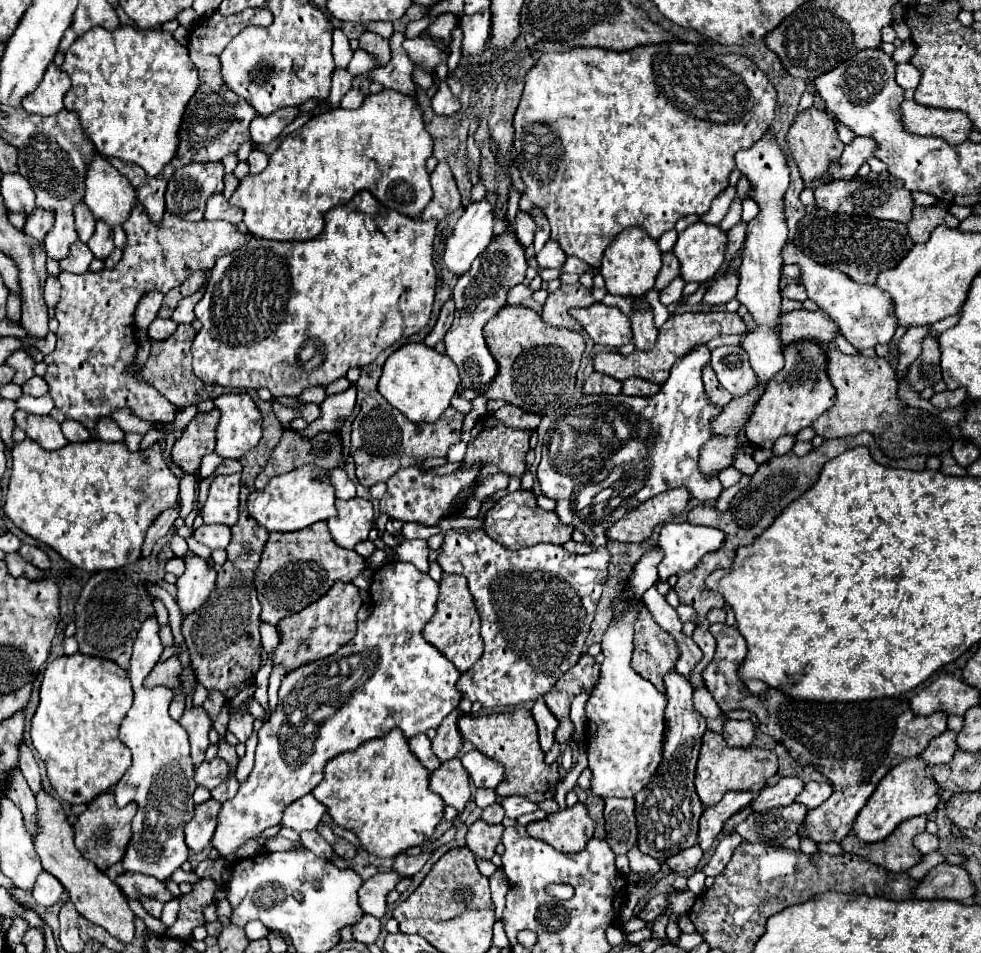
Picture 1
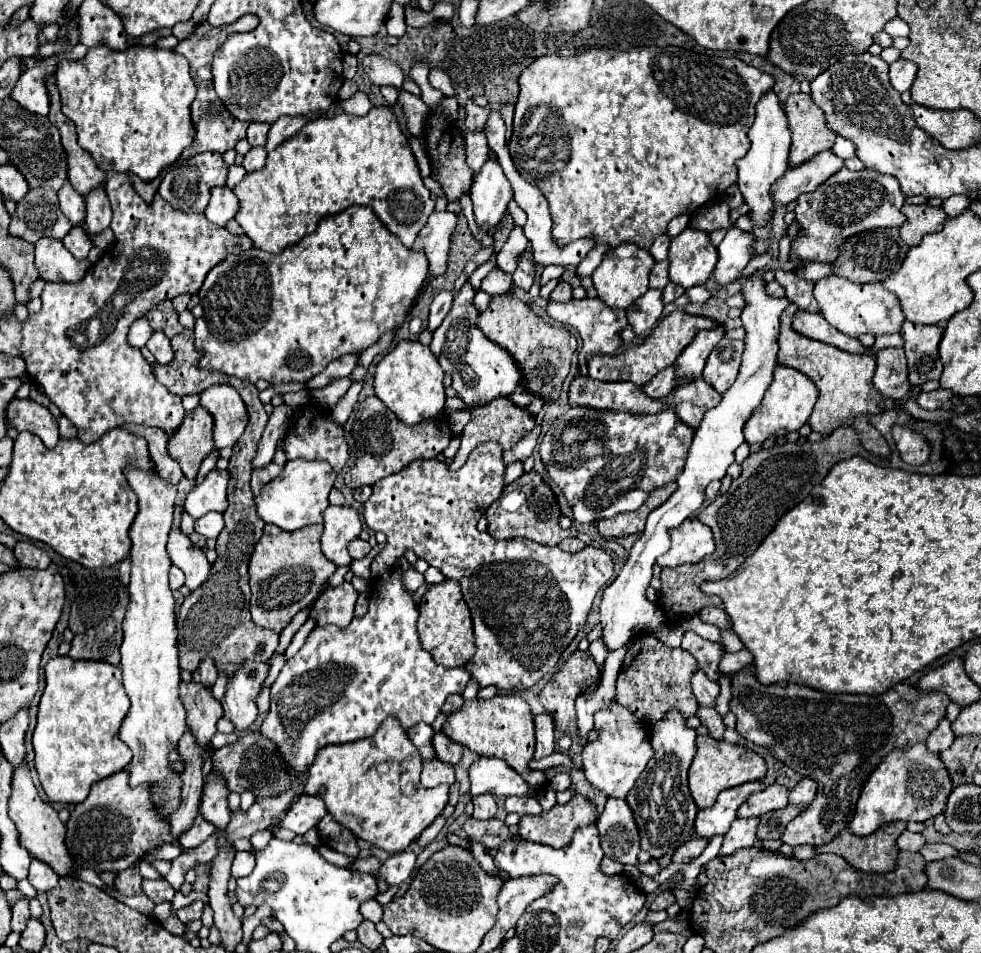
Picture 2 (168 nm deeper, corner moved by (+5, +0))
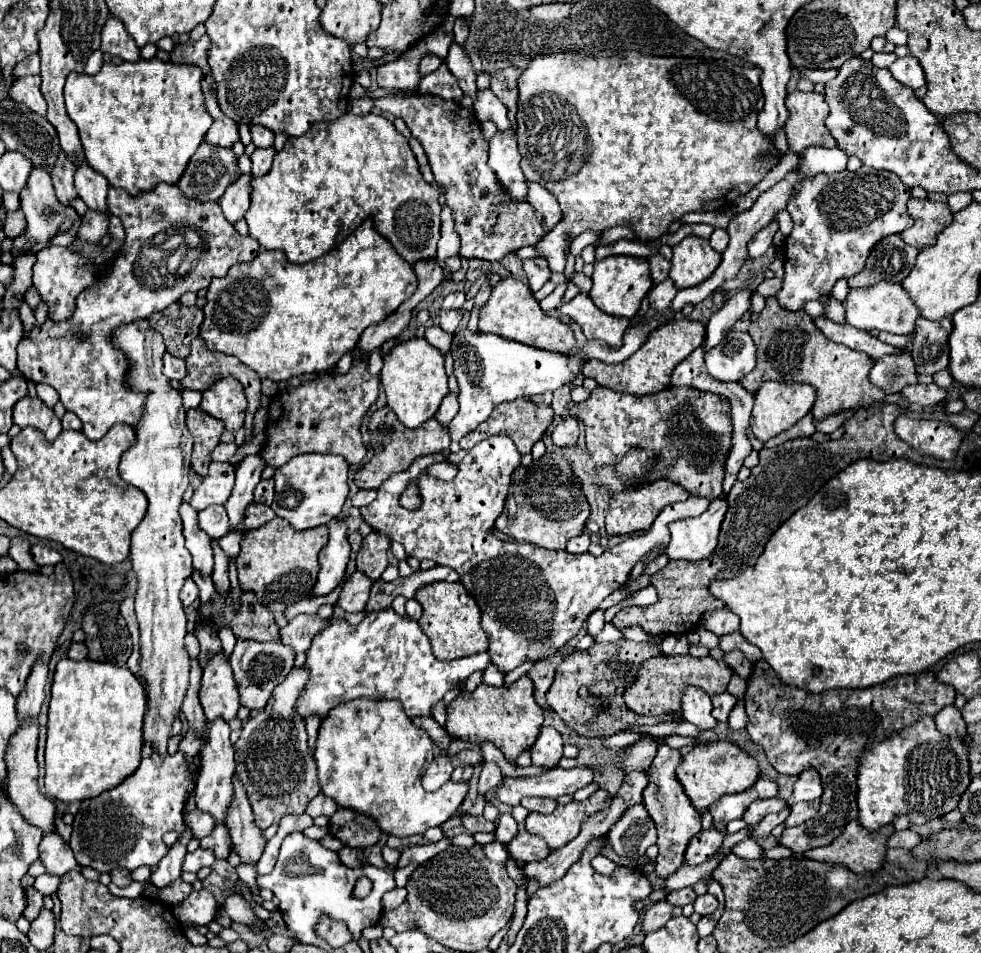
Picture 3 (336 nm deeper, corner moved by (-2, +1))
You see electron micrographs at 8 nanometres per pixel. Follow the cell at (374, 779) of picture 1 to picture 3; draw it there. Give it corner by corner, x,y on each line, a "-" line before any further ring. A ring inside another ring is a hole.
352,700
350,704
342,704
330,712
330,716
322,722
314,760
318,764
318,778
322,794
334,798
342,808
350,808
370,816
378,822
380,830
388,836
408,838
414,834
424,834
430,826
444,824
462,804
468,784
452,782
444,784
436,792
426,792
420,786
420,776
424,768
434,758
434,744
422,728
416,728
412,720
402,712
402,704
398,700

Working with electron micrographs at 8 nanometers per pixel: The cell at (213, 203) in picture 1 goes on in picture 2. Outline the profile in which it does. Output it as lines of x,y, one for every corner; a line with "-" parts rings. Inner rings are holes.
215,187
211,191
211,201
205,209
207,219
211,219
219,227
225,227
225,223
233,219
237,211
239,211
239,201
229,187

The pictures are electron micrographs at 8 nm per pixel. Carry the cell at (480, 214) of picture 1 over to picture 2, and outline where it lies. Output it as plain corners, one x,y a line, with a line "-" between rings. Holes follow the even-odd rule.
489,157
477,173
471,187
473,213
483,231
491,231
507,211
507,203
513,199
513,189
503,175
501,165

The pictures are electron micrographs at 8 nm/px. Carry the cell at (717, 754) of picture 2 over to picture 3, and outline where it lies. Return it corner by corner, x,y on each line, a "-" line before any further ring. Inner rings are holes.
726,740
696,744
690,750
690,754
686,754
684,762
678,766
678,780
682,782
684,792
700,812
726,794
734,794
734,792
742,792
744,788
750,788
758,778
760,778
758,762
752,756
748,756
744,750
740,750
736,744

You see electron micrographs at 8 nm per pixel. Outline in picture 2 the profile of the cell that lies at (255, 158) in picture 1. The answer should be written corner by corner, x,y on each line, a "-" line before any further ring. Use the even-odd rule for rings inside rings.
253,147
245,159
243,159
243,167
247,171
259,171
263,165
265,165
265,159
267,159
267,151
265,147

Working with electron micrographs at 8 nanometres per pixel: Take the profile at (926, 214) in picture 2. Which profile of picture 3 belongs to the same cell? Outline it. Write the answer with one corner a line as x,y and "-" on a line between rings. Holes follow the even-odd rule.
908,200
908,214
914,220
914,226
902,232
902,240
918,250
924,246
932,246
936,236
952,224
952,212
948,204
932,202
932,200

